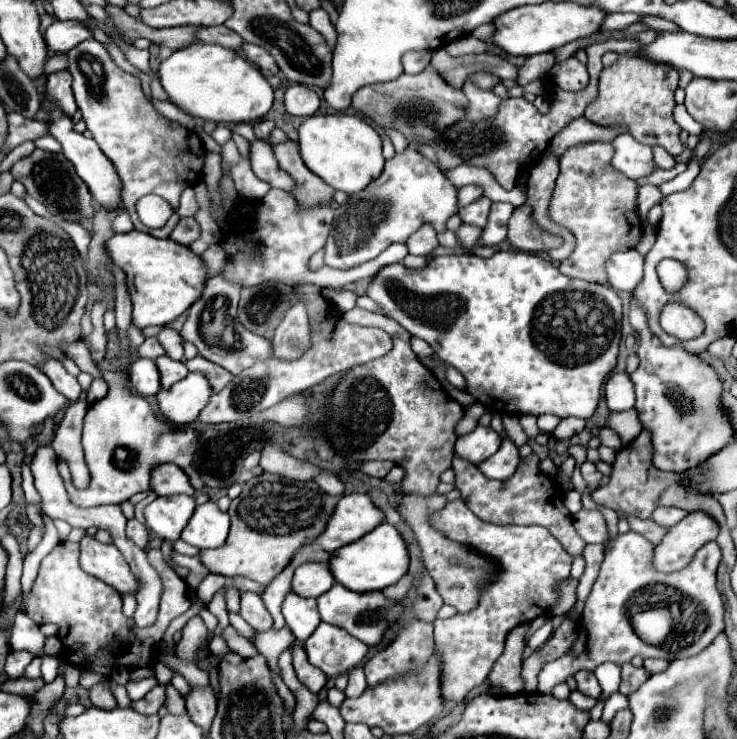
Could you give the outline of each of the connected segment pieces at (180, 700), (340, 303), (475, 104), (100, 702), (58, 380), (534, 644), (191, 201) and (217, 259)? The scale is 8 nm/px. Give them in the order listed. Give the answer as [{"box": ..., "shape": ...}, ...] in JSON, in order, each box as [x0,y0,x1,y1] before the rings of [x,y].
[{"box":[159,682,185,716],"shape":[[[171,682],[165,684],[165,694],[167,694],[167,700],[161,706],[161,710],[159,710],[159,716],[165,716],[165,714],[183,714],[185,712],[185,698],[179,694],[179,690]]]},{"box":[321,288,358,312],"shape":[[[321,288],[321,294],[323,294],[327,300],[333,300],[337,307],[343,312],[354,308],[355,301],[358,299],[358,295],[354,292],[333,290],[333,288]]]},{"box":[463,82,501,122],"shape":[[[465,82],[463,90],[469,98],[469,110],[467,110],[465,118],[471,118],[471,122],[479,122],[479,118],[493,118],[495,116],[495,110],[499,108],[499,102],[501,102],[501,98],[497,94],[487,92],[487,90],[479,90],[471,82]]]},{"box":[91,682,117,710],"shape":[[[99,682],[91,688],[91,704],[95,708],[101,708],[101,710],[113,710],[117,706],[117,700],[111,694],[109,686],[105,682]]]},{"box":[39,358,81,400],"shape":[[[49,358],[49,360],[43,362],[43,366],[39,366],[39,368],[41,368],[43,374],[49,376],[49,380],[53,382],[53,386],[55,386],[61,394],[65,394],[69,400],[77,400],[77,398],[79,398],[81,386],[79,386],[77,378],[71,376],[71,374],[63,368],[63,364],[61,364],[59,360]]]},{"box":[529,620,553,650],"shape":[[[547,620],[547,622],[531,636],[531,640],[529,640],[529,650],[537,650],[539,646],[543,646],[543,642],[551,636],[551,632],[553,632],[553,626],[551,626],[551,620]]]},{"box":[179,188,199,216],"shape":[[[193,188],[183,190],[183,194],[181,194],[181,206],[179,206],[179,216],[195,216],[197,210],[199,210],[199,204],[195,200]]]},{"box":[200,244,226,279],"shape":[[[220,244],[210,245],[200,256],[207,266],[207,279],[221,273],[226,262],[226,253]]]}]

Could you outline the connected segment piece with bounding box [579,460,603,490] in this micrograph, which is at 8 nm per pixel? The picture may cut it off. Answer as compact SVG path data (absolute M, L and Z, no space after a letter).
M583 462L581 466L581 474L583 474L583 478L587 480L587 484L589 484L589 490L593 490L593 488L597 488L597 484L599 484L599 480L601 480L601 472L597 470L597 466L595 466L595 462Z

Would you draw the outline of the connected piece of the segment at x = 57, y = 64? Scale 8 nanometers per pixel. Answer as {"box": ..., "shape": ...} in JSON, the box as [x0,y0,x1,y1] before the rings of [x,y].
{"box":[45,56,67,74],"shape":[[[53,56],[53,58],[47,58],[45,74],[53,74],[53,72],[57,72],[57,70],[65,70],[65,68],[67,68],[65,56]]]}

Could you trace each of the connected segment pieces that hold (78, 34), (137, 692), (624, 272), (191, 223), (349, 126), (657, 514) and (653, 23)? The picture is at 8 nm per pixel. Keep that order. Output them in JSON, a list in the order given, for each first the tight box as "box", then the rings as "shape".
[{"box":[45,20,93,52],"shape":[[[55,20],[47,30],[45,30],[45,42],[47,48],[53,52],[69,52],[75,48],[79,42],[85,42],[85,38],[93,38],[91,30],[79,22],[79,20]]]},{"box":[127,677,157,700],"shape":[[[155,677],[143,678],[143,680],[133,680],[127,684],[127,696],[131,700],[139,700],[143,698],[149,690],[153,690],[157,686],[157,679]]]},{"box":[607,250,643,292],"shape":[[[637,250],[615,252],[607,260],[607,282],[609,286],[625,292],[633,292],[643,278],[643,256]]]},{"box":[171,218,199,246],"shape":[[[181,218],[175,230],[171,232],[171,238],[183,246],[189,246],[199,238],[199,224],[195,218]]]},{"box":[299,114,385,194],"shape":[[[329,114],[329,116],[309,116],[299,128],[301,158],[305,166],[323,178],[335,190],[347,194],[361,192],[383,172],[385,158],[381,154],[381,136],[365,120],[349,114]]]},{"box":[651,506,687,528],"shape":[[[661,506],[661,508],[655,508],[655,512],[651,514],[651,520],[657,522],[659,526],[663,528],[673,528],[681,518],[685,518],[687,512],[681,510],[681,508],[667,508],[667,506]]]},{"box":[641,16,680,31],"shape":[[[646,16],[641,23],[645,24],[649,29],[657,31],[677,31],[680,30],[680,27],[675,23],[668,21],[666,19],[654,16]]]}]

